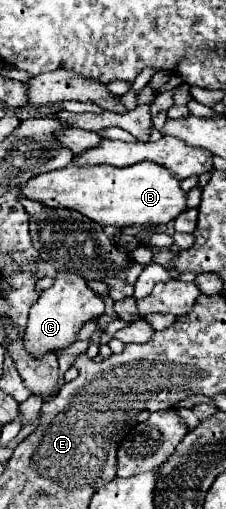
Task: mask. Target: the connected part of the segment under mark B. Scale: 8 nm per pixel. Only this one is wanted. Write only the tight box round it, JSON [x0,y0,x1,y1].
[19,164,187,226]

